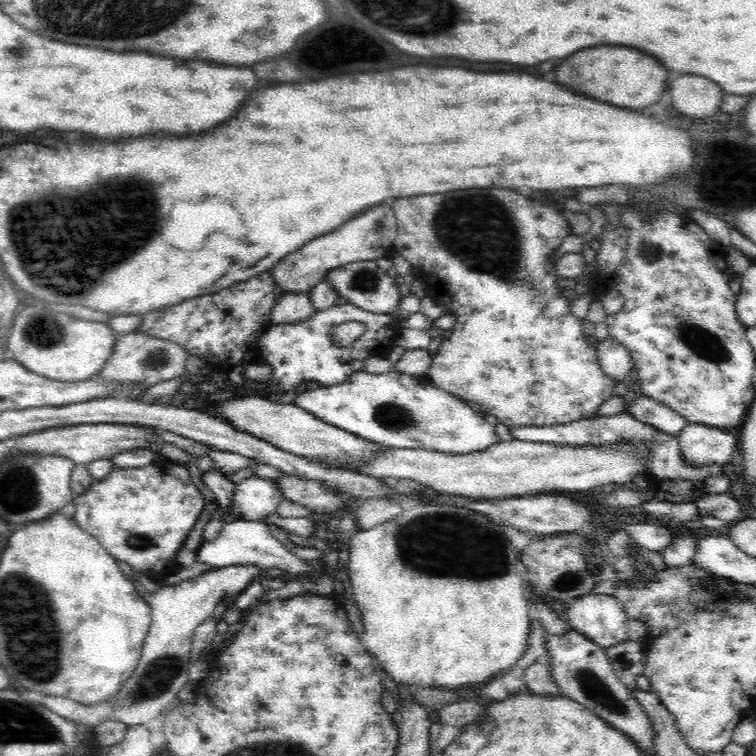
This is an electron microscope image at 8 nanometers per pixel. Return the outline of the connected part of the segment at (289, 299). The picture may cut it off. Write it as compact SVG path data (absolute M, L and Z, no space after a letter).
M284 292L271 310L271 324L294 324L316 314L316 307L307 294Z

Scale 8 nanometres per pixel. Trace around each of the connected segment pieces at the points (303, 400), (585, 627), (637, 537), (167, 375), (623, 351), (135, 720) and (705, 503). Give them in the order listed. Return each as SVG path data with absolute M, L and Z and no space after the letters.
M394 368L384 374L354 371L340 384L300 392L292 403L380 447L465 455L487 450L500 442L494 425L488 423L475 406L436 388L425 374L414 376Z
M606 594L576 597L570 601L566 616L571 628L606 649L624 642L629 633L629 618L622 605Z
M628 524L626 533L633 542L652 552L662 552L664 547L675 541L673 532L664 524Z
M135 330L118 336L112 356L96 376L104 381L118 381L118 383L128 383L128 385L138 383L148 388L153 384L180 377L186 373L184 366L186 366L188 356L190 353L178 343Z
M607 337L603 341L595 342L596 357L598 363L606 375L610 375L616 382L624 380L626 376L632 376L632 359L630 351L616 339Z
M251 564L212 567L206 573L184 580L176 586L164 585L155 594L143 592L142 597L151 608L150 628L144 639L138 666L132 676L119 688L117 695L93 705L84 705L72 698L46 695L41 700L42 706L66 720L90 728L105 720L122 722L127 728L135 725L147 726L150 720L176 702L176 694L190 681L188 669L192 661L190 658L192 639L196 627L209 619L215 611L215 606L225 597L238 597L258 574L262 574L261 568Z
M731 491L724 494L704 494L695 503L702 515L722 520L727 524L736 523L744 517L742 506Z

